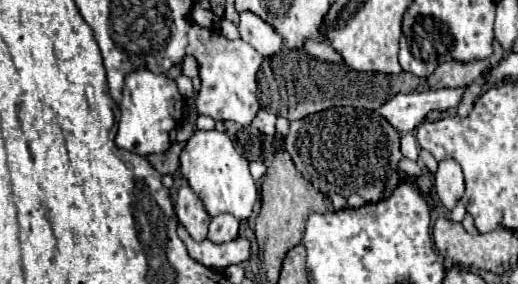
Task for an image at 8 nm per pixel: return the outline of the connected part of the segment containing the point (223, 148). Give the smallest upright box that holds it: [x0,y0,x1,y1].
[180,131,258,219]

